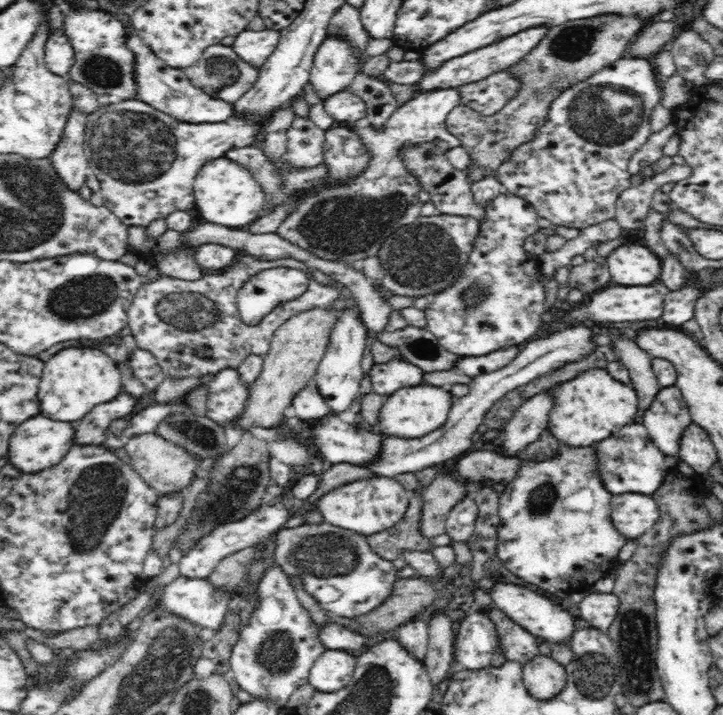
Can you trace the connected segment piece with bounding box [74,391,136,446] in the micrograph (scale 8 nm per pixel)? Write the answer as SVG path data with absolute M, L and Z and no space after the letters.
M120 392L114 400L94 407L75 426L74 442L80 446L102 446L106 440L106 430L118 418L124 418L134 410L136 404L131 394Z

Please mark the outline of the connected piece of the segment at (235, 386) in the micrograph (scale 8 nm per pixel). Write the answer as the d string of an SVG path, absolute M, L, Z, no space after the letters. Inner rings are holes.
M224 368L214 374L214 379L208 384L208 397L206 401L206 416L220 426L230 426L238 416L242 416L248 400L248 388L240 380L237 369Z

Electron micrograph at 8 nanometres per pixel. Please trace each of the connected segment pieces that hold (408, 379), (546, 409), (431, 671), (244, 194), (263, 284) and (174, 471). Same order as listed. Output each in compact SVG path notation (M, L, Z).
M402 358L374 364L369 374L372 380L372 392L387 396L404 387L422 385L425 372Z
M542 391L526 399L511 415L506 428L500 432L501 446L508 456L516 456L530 443L538 440L549 424L554 397L550 391Z
M446 612L433 613L427 624L429 644L424 665L433 686L448 678L450 666L455 660L455 636L450 619Z
M218 158L207 162L193 180L195 205L206 223L218 224L232 229L245 228L258 216L262 216L265 203L264 191L260 183L247 168L228 158Z
M276 267L256 272L254 276L243 282L242 288L238 288L236 306L239 310L239 316L248 326L258 324L279 304L302 296L308 288L308 281L309 277L306 273L294 268Z
M156 433L141 434L125 439L124 448L130 457L129 466L160 496L170 496L182 492L182 489L189 486L195 478L194 471L202 462L189 451L163 440Z

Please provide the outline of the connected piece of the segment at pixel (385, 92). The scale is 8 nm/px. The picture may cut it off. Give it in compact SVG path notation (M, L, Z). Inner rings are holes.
M360 72L348 89L359 96L367 108L366 120L372 128L382 130L386 120L398 110L398 102L388 84L380 78L370 77Z

